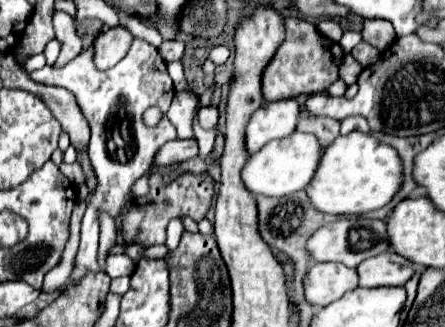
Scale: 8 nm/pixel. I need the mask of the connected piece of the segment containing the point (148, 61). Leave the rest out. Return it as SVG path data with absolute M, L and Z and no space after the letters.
M134 40L130 52L114 66L104 72L98 72L92 64L92 48L84 50L80 56L70 60L62 68L44 66L40 70L30 72L32 80L40 84L54 84L70 90L76 96L76 102L90 124L92 136L88 144L88 156L92 168L98 176L98 186L90 196L84 220L82 220L82 240L76 254L74 270L70 282L80 282L86 272L98 272L98 212L108 212L110 216L118 216L120 208L132 200L130 188L132 184L152 168L152 156L160 146L170 140L176 140L176 128L168 118L164 118L158 126L148 128L142 122L142 114L150 106L160 106L164 112L170 108L174 98L172 78L166 70L166 64L158 50L144 40Z

